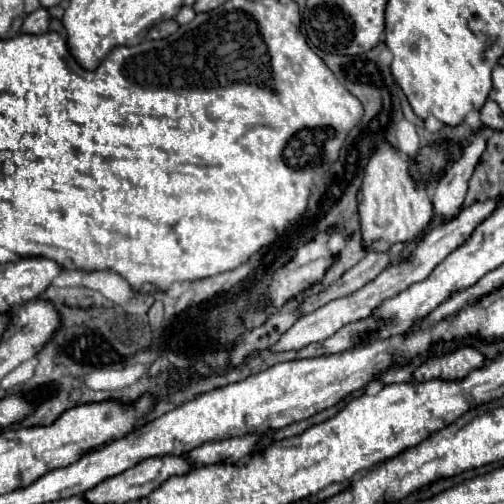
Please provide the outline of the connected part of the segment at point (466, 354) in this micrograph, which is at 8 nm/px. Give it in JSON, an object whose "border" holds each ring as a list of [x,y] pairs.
{"border":[[[466,346],[458,348],[446,356],[438,358],[428,358],[420,368],[414,372],[416,382],[428,382],[428,380],[462,380],[466,378],[472,370],[478,370],[484,366],[484,356]]]}

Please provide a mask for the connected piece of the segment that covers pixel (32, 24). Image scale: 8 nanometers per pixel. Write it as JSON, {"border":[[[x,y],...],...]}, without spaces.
{"border":[[[38,8],[32,14],[28,14],[28,18],[24,20],[22,32],[28,34],[44,34],[48,32],[48,24],[50,24],[50,14],[46,8]]]}

